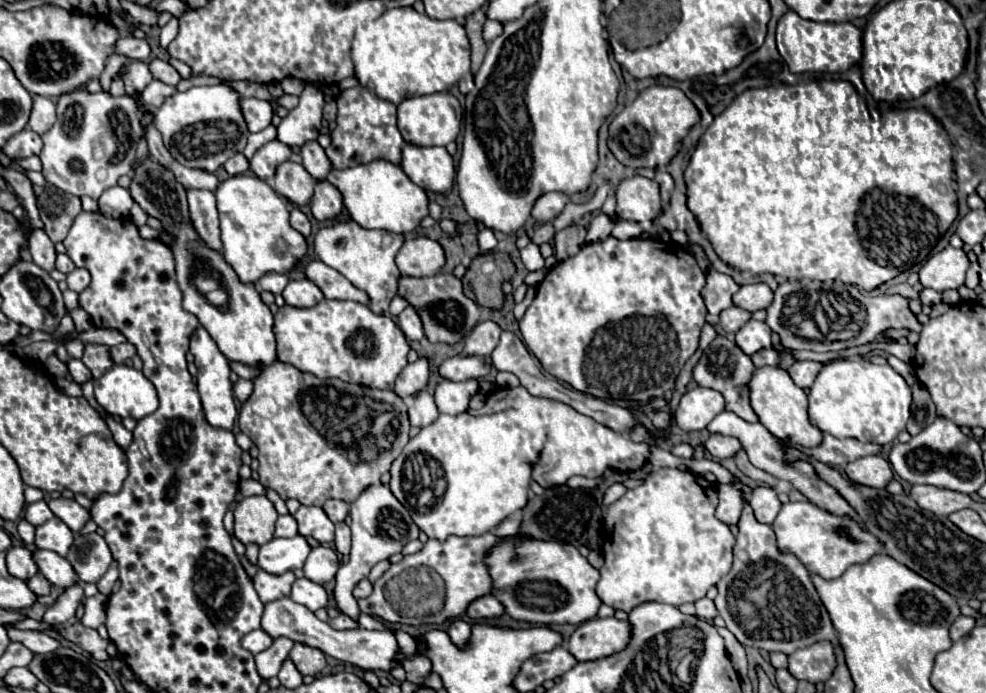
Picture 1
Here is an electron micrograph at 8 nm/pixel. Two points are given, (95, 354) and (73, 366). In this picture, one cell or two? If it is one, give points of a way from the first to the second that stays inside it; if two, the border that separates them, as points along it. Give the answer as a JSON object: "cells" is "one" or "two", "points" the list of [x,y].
{"cells":"two","points":[[81,359],[82,363],[84,363],[84,365],[86,365],[86,367],[90,369],[91,378]]}

